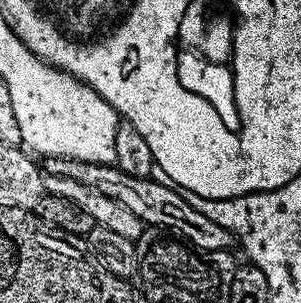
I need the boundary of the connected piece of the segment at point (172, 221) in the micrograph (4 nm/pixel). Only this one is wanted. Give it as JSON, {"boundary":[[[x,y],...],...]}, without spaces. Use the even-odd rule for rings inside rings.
{"boundary":[[[65,157],[49,158],[45,164],[45,172],[51,177],[71,177],[78,183],[100,191],[100,195],[108,195],[108,199],[116,199],[116,203],[124,203],[124,207],[128,207],[128,211],[132,211],[132,215],[136,215],[136,219],[140,219],[143,226],[159,225],[162,229],[175,229],[179,238],[204,251],[229,250],[230,244],[235,244],[234,234],[220,227],[220,223],[208,219],[208,215],[196,211],[196,207],[192,207],[192,203],[188,203],[185,196],[165,180],[154,181],[153,176],[133,177],[118,169],[116,164],[93,165],[85,160],[67,161]]]}

